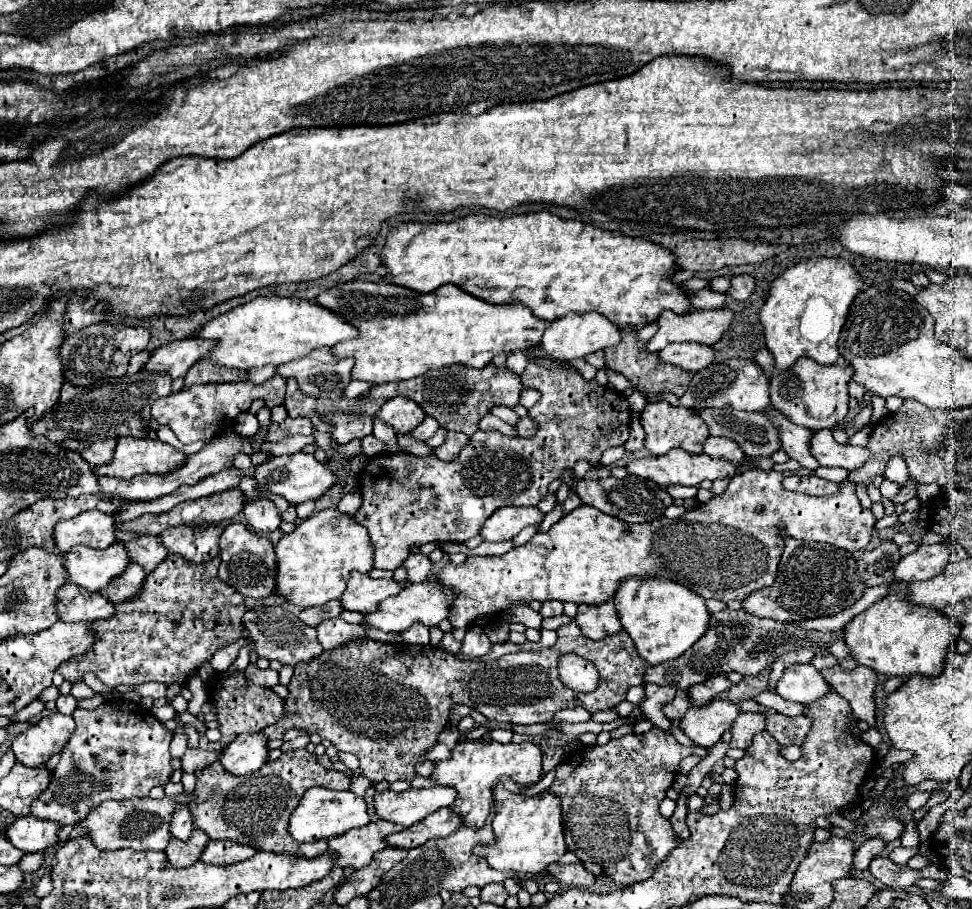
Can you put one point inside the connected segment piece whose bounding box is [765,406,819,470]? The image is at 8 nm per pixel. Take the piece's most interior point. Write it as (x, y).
(795, 439)

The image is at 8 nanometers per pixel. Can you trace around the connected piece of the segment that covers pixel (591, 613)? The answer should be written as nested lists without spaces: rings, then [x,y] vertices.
[[[611,600],[597,604],[597,606],[579,604],[575,622],[577,622],[579,630],[583,632],[583,636],[587,636],[591,640],[599,640],[599,638],[605,638],[605,636],[621,630],[621,622],[617,618],[617,610]]]

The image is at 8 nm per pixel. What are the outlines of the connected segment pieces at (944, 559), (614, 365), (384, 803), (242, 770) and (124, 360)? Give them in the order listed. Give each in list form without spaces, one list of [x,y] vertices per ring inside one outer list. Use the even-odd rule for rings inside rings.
[[[921,544],[913,554],[903,556],[895,566],[895,580],[899,582],[915,582],[915,580],[931,580],[943,572],[947,562],[955,556],[955,552],[945,544]]]
[[[621,328],[621,342],[613,348],[605,348],[605,364],[607,368],[615,370],[615,372],[621,372],[625,374],[635,386],[639,386],[641,394],[645,394],[647,398],[653,398],[655,394],[659,392],[673,392],[677,396],[683,396],[687,386],[689,386],[689,380],[691,380],[691,374],[671,366],[671,364],[663,364],[657,360],[657,354],[651,354],[646,349],[647,342],[635,340],[631,328]]]
[[[431,786],[431,788],[409,788],[407,792],[393,792],[385,790],[375,794],[375,816],[399,826],[411,826],[431,812],[451,806],[457,792],[445,786]]]
[[[261,732],[251,736],[237,736],[221,750],[219,762],[233,776],[245,776],[255,772],[267,762],[265,736]]]
[[[95,324],[87,326],[63,340],[59,358],[63,360],[63,378],[73,386],[89,386],[99,380],[119,378],[125,374],[129,358],[149,344],[151,334],[141,326],[121,326],[121,324]]]

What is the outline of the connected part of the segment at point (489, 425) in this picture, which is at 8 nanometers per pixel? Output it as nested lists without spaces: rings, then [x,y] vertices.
[[[491,414],[485,416],[485,418],[479,422],[479,430],[497,430],[497,432],[507,434],[507,436],[519,436],[517,430],[515,430],[515,426],[509,426],[509,424],[505,424],[501,418],[491,416]]]

